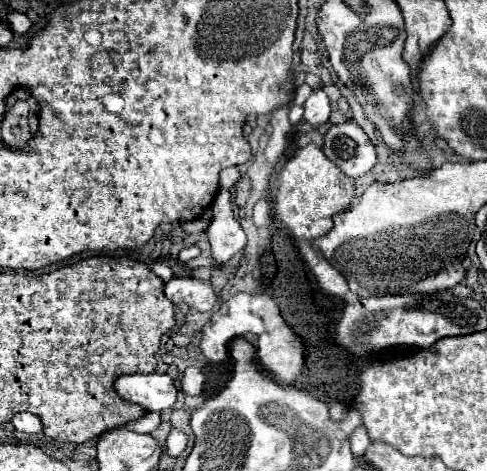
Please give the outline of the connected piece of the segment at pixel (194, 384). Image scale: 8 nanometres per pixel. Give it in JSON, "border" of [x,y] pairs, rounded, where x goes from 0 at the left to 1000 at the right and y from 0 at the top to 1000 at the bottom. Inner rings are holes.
{"border":[[[384,779],[372,805],[372,830],[380,839],[409,839],[417,830],[417,792],[405,779]]]}

